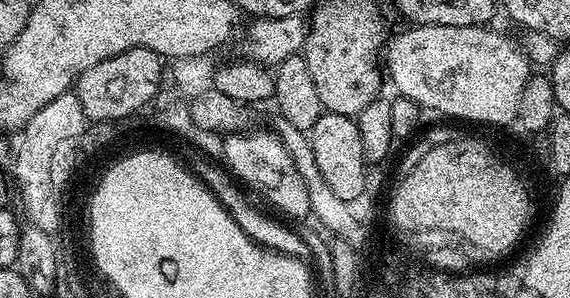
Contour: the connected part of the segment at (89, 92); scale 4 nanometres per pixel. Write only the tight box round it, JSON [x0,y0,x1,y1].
[75,48,163,122]

